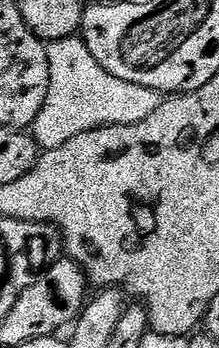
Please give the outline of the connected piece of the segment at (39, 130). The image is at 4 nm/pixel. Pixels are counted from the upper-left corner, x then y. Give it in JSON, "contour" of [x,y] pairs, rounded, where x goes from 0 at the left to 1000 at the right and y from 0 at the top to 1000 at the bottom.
{"contour":[[[352,101],[215,121],[219,178],[228,181],[228,261],[210,261],[210,296],[192,296],[192,319],[174,319],[174,342],[137,362],[137,388],[164,402],[187,431],[260,428],[283,411],[320,411],[338,388],[374,388],[393,376],[461,371],[489,359],[571,359],[575,353],[648,353],[667,330],[703,330],[740,299],[735,270],[685,250],[648,250],[612,239],[575,239],[575,227],[539,227],[539,216],[502,216],[429,158],[411,158],[411,135],[393,135],[379,103]]]}

